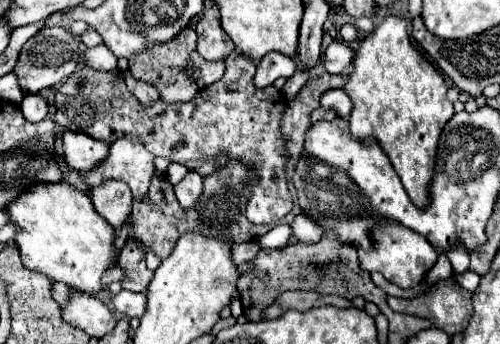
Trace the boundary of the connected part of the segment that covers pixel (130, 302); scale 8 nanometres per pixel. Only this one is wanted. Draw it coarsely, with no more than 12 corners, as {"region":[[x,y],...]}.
{"region":[[121,290],[111,308],[129,318],[141,318],[145,292]]}

